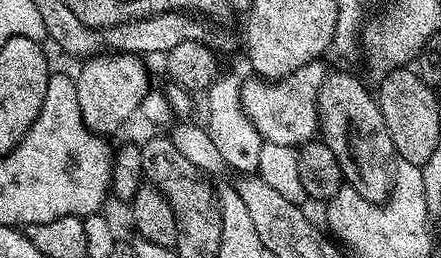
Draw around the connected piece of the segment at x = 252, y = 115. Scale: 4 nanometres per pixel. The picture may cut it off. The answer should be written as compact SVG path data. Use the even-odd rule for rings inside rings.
M323 59L315 60L294 70L294 74L281 80L269 82L251 78L252 80L243 81L240 96L241 108L264 142L296 148L307 144L317 135L320 127L318 114L320 86L329 74L329 69L324 68L324 63Z

